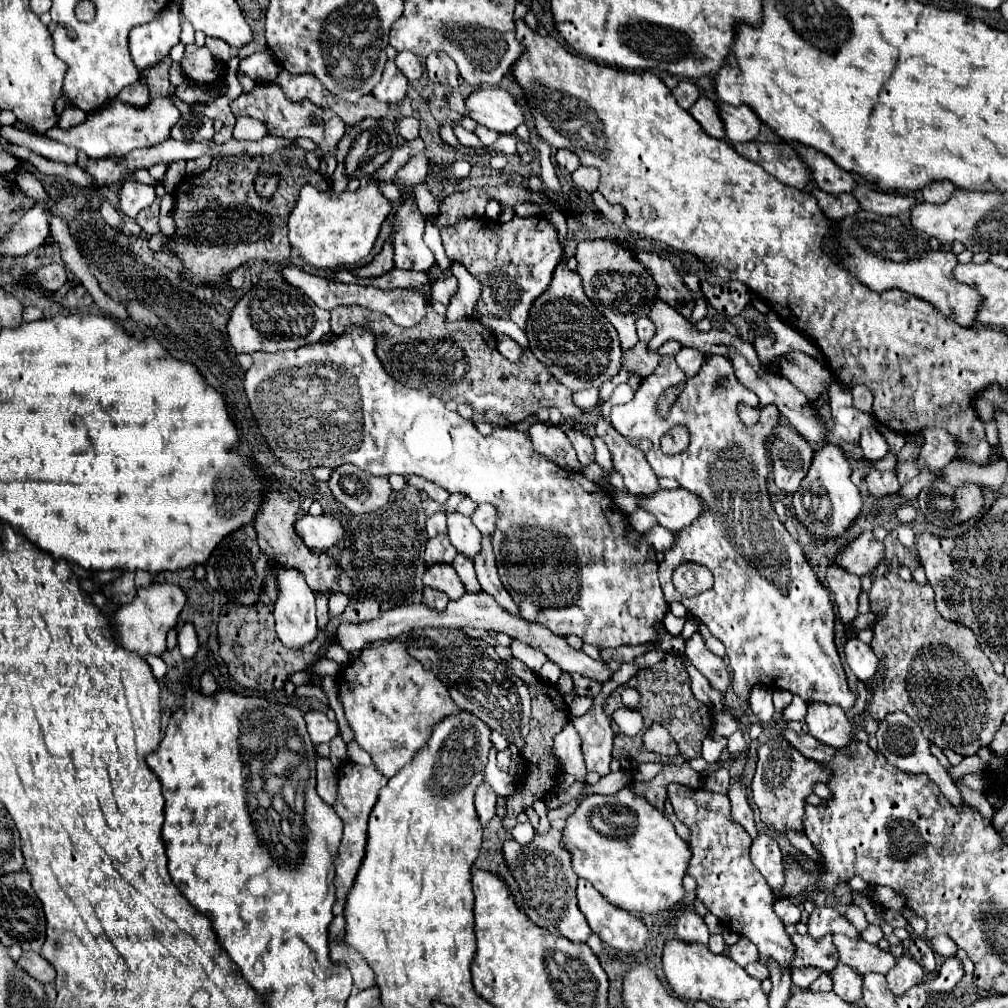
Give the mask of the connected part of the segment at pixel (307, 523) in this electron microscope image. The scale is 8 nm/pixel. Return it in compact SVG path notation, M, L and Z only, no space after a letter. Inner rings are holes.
M306 514L300 520L296 520L296 532L302 536L304 544L312 552L326 552L344 538L346 530L342 526L342 520L334 514Z

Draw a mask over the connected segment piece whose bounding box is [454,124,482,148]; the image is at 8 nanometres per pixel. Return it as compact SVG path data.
M454 124L454 132L458 136L458 140L464 144L464 146L474 146L474 148L482 148L482 142L480 138L474 134L474 132L468 132L464 130L460 124Z

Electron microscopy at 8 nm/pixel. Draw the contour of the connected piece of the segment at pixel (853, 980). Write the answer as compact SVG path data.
M838 964L832 972L830 978L834 982L834 992L850 1002L850 1004L858 1004L862 1000L862 976L856 974L850 966Z

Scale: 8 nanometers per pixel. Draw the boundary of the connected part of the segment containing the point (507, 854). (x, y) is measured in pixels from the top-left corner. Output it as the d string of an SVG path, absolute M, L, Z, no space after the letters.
M548 830L546 834L536 832L534 840L526 846L518 844L514 838L508 838L502 844L502 854L508 870L520 886L526 916L534 924L550 930L552 934L566 936L572 942L586 942L592 930L576 904L578 876L570 866L568 850L560 846L560 830Z

